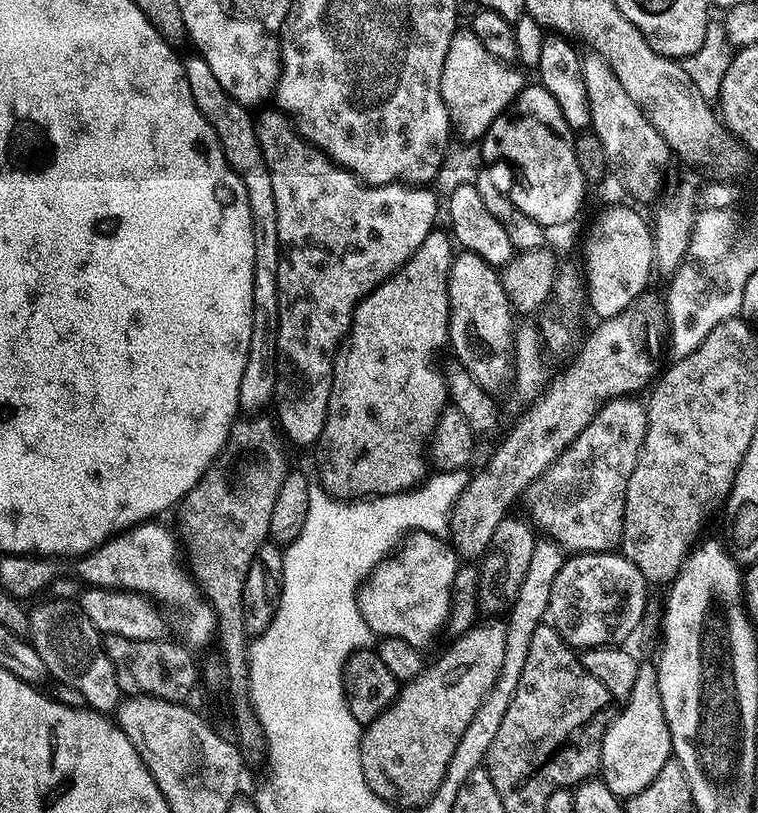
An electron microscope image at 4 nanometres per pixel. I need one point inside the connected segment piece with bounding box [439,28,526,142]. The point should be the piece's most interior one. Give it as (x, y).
(476, 88)

